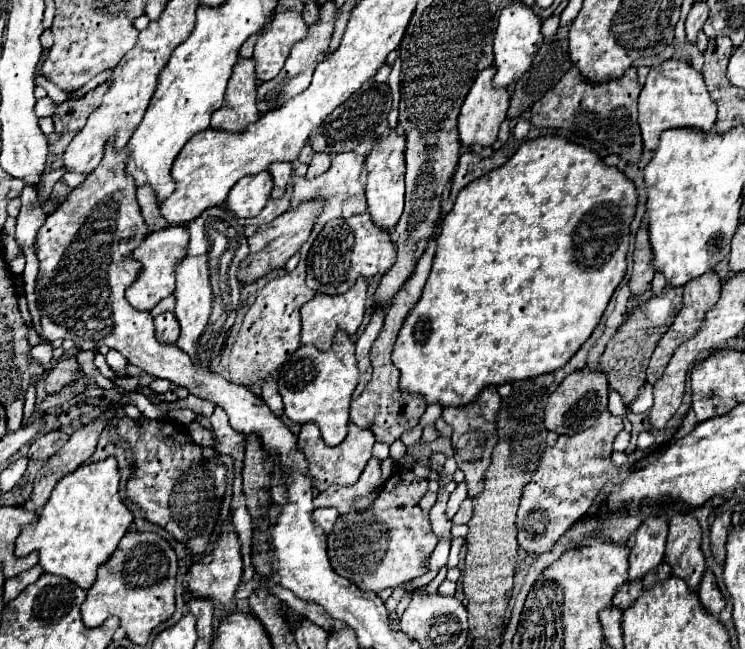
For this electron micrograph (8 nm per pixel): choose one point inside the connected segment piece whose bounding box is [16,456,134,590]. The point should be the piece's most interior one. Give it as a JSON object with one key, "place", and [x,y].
{"place":[80,527]}

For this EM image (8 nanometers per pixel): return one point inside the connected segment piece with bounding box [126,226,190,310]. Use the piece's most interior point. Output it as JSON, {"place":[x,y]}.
{"place":[163,248]}

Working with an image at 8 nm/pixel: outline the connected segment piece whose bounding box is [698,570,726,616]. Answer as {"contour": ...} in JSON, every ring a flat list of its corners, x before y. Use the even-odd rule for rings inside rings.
{"contour":[[706,570,704,578,702,578,700,586,698,586,698,596,700,596,700,600,702,600,702,606,704,606,710,614,714,614,714,616,718,616,718,612,726,606,720,590,718,590,718,586,716,586,716,578,714,578,714,574,712,574,710,570]]}

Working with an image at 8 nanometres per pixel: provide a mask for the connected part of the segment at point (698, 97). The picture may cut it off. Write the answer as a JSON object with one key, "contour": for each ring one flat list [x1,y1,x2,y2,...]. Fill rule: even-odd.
{"contour":[[666,60,660,66,654,66,648,74,648,80,638,98,640,112,640,132,644,140,644,148,656,150,660,134,668,128,690,126,698,130,712,130,716,120,716,104,710,98,704,78,684,60]]}

